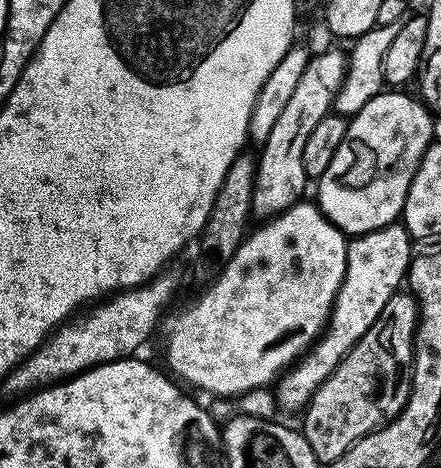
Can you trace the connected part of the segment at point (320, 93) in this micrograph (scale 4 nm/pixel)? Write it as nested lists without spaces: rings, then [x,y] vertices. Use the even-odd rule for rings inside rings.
[[[326,49],[323,53],[315,52],[300,75],[300,83],[292,91],[288,104],[272,126],[272,135],[261,142],[262,154],[257,154],[258,169],[254,173],[254,194],[252,195],[252,213],[255,218],[269,219],[303,200],[308,184],[304,171],[304,143],[308,135],[334,108],[334,100],[342,86],[346,74],[347,54],[338,49]]]

